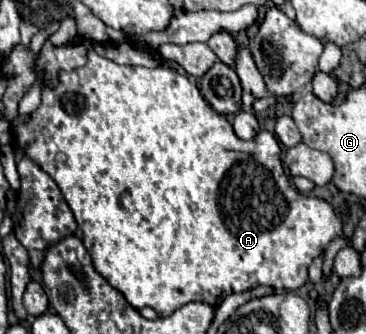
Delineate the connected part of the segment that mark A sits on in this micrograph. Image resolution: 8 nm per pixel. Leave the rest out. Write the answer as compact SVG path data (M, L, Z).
M93 49L87 51L87 63L73 71L59 71L57 73L57 85L43 87L41 105L37 111L31 113L29 121L17 127L17 141L25 149L27 157L31 157L43 171L47 171L55 183L59 185L65 201L69 203L75 221L83 233L83 245L87 247L95 269L115 287L119 289L125 299L133 307L153 307L159 315L171 315L175 309L191 303L191 301L203 301L213 307L221 305L223 299L231 293L241 293L245 289L257 287L257 285L271 285L279 291L297 291L307 281L307 267L313 259L317 259L325 247L339 235L343 235L345 221L349 217L349 203L343 203L339 211L323 199L307 197L299 193L291 183L289 177L283 171L281 165L281 149L273 133L261 131L255 139L243 141L233 133L231 123L215 113L211 105L203 99L199 87L191 83L185 75L179 75L177 71L169 67L129 67L129 65L117 65L111 59L101 57Z

